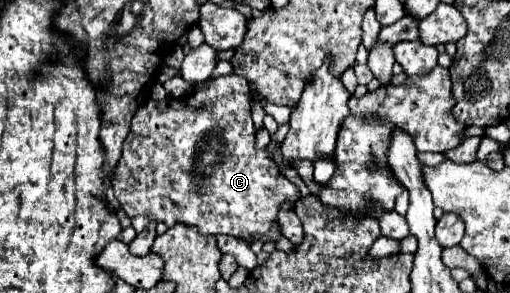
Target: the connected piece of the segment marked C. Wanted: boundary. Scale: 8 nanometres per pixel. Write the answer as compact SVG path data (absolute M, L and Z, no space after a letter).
M220 76L208 84L206 90L194 92L184 100L164 98L160 102L146 98L136 110L130 134L122 146L122 158L114 170L112 186L122 210L132 220L132 228L140 232L150 220L164 222L168 228L174 224L194 226L202 236L242 236L262 232L272 240L280 236L276 226L278 206L282 202L300 200L298 188L286 180L276 162L266 150L256 150L256 134L250 118L250 90L242 78Z

